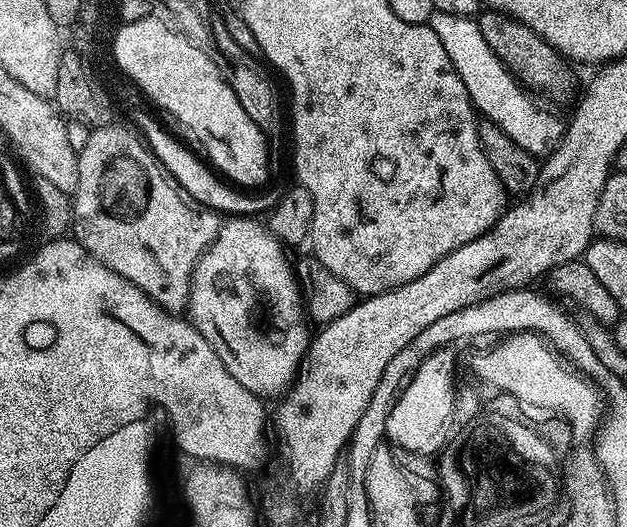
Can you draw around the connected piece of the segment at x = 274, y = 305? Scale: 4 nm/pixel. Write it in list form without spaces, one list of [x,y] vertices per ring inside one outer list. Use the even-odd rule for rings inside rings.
[[[229,218],[222,223],[220,230],[217,231],[216,238],[209,245],[204,255],[201,256],[201,261],[198,262],[197,269],[193,272],[193,283],[187,295],[189,295],[190,312],[188,315],[191,317],[193,327],[199,330],[199,334],[203,334],[203,338],[213,347],[215,354],[219,354],[219,358],[223,362],[223,366],[227,366],[231,378],[235,378],[235,382],[239,382],[239,386],[243,386],[247,391],[256,394],[258,397],[265,398],[268,392],[281,394],[292,385],[297,375],[297,370],[301,366],[301,361],[304,360],[305,354],[309,350],[311,332],[305,329],[307,314],[303,309],[303,293],[297,282],[294,265],[291,263],[291,260],[289,264],[288,258],[285,257],[286,249],[281,241],[276,240],[269,232],[268,227],[262,221],[260,224],[257,220],[260,219]]]

